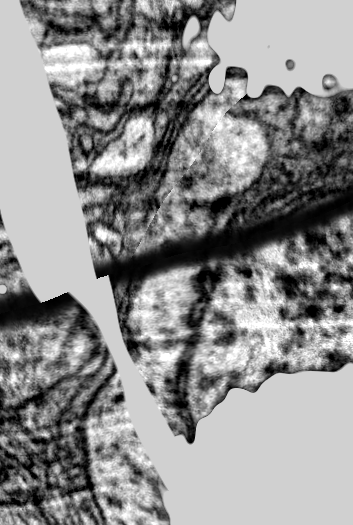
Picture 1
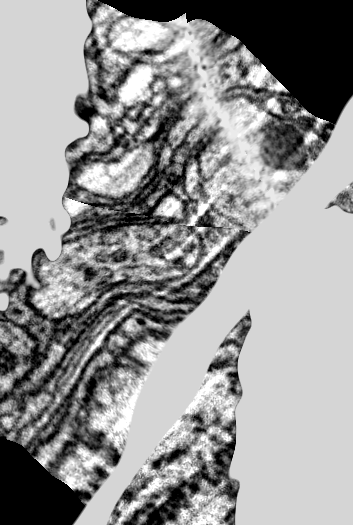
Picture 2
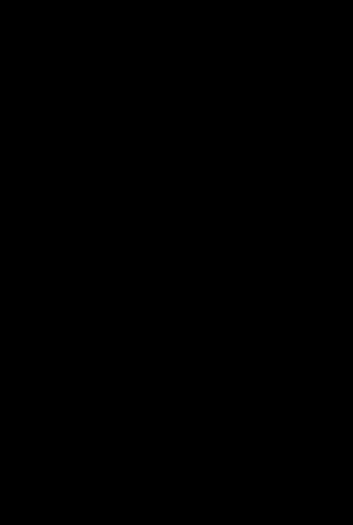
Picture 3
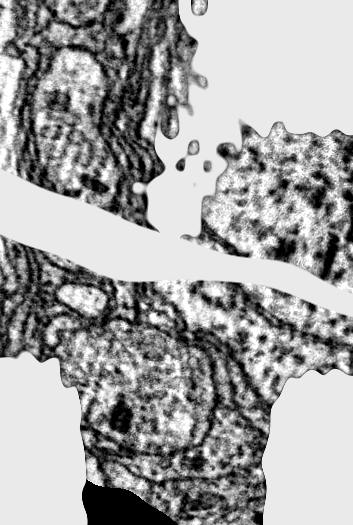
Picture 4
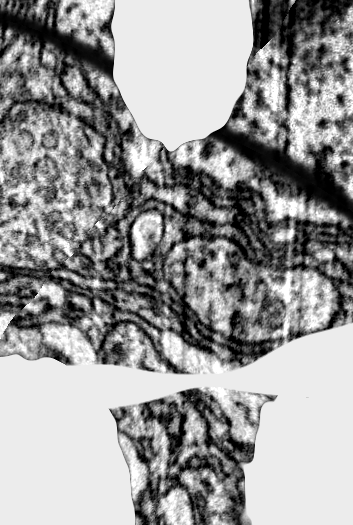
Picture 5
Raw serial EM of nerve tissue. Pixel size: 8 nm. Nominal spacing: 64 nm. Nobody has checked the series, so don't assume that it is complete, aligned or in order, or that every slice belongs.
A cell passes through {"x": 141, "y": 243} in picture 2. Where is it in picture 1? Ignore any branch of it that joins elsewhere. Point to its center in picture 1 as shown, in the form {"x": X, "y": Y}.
{"x": 214, "y": 154}

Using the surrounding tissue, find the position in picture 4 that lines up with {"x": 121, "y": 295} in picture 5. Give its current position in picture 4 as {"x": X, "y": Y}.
{"x": 17, "y": 296}

